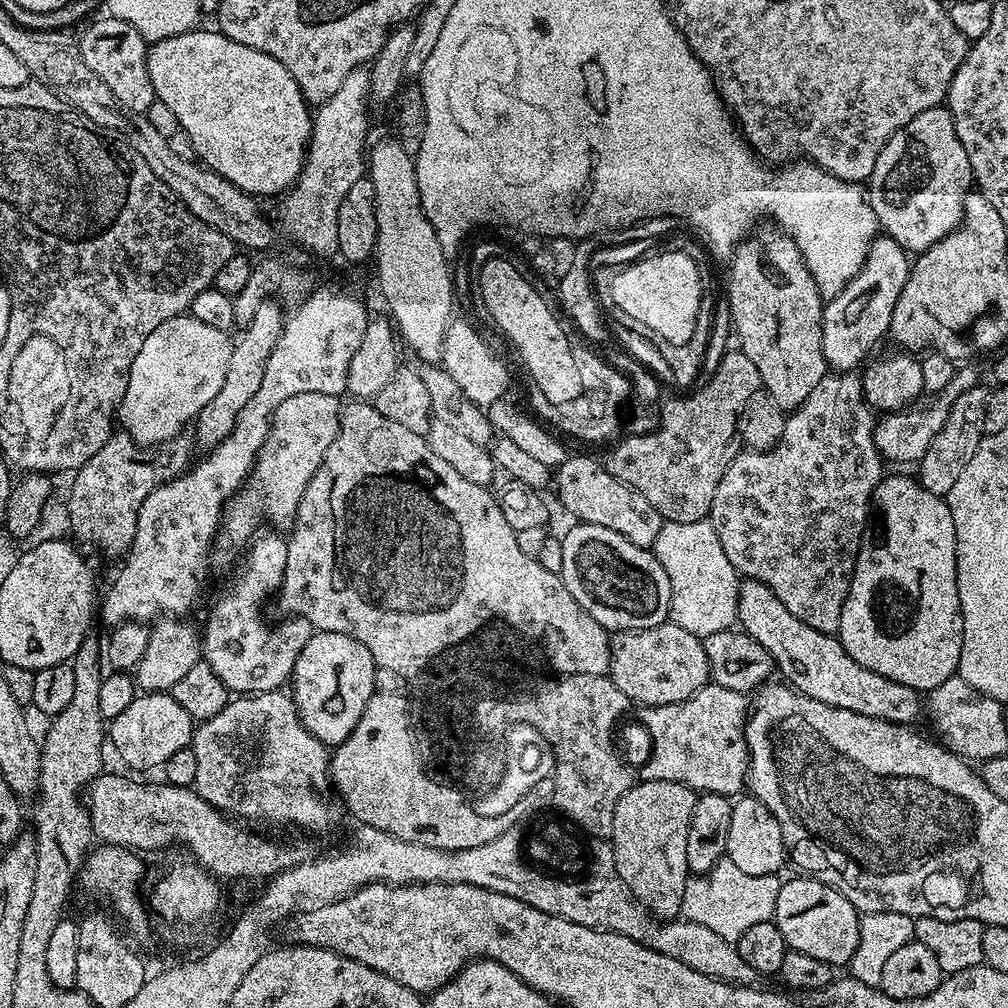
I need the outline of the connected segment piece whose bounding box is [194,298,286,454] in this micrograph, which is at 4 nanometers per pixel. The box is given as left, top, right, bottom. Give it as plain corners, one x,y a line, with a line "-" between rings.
261,299
256,305
254,314
243,327
241,332
244,333
240,337
238,335
235,337
230,362
226,365
226,379
223,380
218,394
214,394
214,398
210,398
206,406
202,406
194,421
194,444
199,451
201,448
201,453
211,452
227,438
230,430
234,430
234,422
238,422
238,414
242,414
246,402
254,398
258,385
266,375
266,361
270,359
274,346
278,346
278,338
284,329
285,319
285,309
275,299

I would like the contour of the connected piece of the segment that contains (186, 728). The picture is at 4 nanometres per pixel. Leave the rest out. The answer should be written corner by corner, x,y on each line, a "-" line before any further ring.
150,692
138,694
130,706
115,716
108,726
108,738
128,767
152,770
163,767
175,751
189,747
195,729
192,716
175,702
171,693

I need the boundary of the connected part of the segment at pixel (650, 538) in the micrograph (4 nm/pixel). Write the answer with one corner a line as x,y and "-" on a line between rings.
569,455
554,472
554,488
560,504
581,524
606,526
606,530
614,530
614,534
622,534
634,546
651,549
658,538
658,530
666,523
664,517
638,494
626,482
614,478
607,467
600,464
592,456

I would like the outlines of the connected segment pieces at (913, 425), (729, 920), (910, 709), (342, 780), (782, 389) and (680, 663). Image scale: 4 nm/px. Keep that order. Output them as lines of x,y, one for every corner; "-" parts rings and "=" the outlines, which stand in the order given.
972,366
957,367
954,378
950,378
950,386
946,386
946,390
935,393
931,397
932,404
926,405
925,408
912,406
903,412
883,413
877,419
874,442
885,461
893,460
896,464
915,465
923,458
926,450
930,450
930,442
934,442
934,438
942,430
942,426
946,426
946,418
950,414
952,403
962,394
966,394
966,390
977,387
976,372
968,367
=
727,858
720,860
709,872
691,877
682,898
680,911
683,919
707,926
714,934
733,942
740,940
750,926
772,920
778,906
778,890
782,883
779,875
755,876
738,870
=
741,579
736,619
742,631
750,638
754,638
754,642
758,642
762,650
771,654
775,661
775,671
781,672
785,676
781,677
803,696
809,696
818,702
826,702
826,706
838,706
842,710
854,710
854,714
866,714
866,718
889,720
891,724
912,726
917,723
915,720
922,716
921,693
910,686
902,686
902,682
890,682
890,678
882,678
882,674
874,674
874,670
866,670
866,666
858,666
858,662
854,662
854,658
846,654
839,635
819,632
814,630
814,626
806,626
802,618
794,618
794,614
790,614
790,610
786,610
786,606
778,602
770,586
757,580
=
373,692
370,702
366,702
366,710
362,710
362,718
358,718
358,726
354,726
346,742
335,745
330,756
331,787
342,801
347,815
349,812
356,819
357,825
374,826
374,830
382,830
402,842
414,842
418,846
457,852
470,850
474,846
483,846
486,842
493,841
499,835
517,827
520,821
516,820
530,815
535,808
542,807
544,803
547,805
551,801
553,781
543,780
513,803
510,814
502,814
502,818
481,818
475,814
472,805
468,804
466,797
462,794
446,787
435,787
421,776
420,768
416,766
414,748
415,740
407,730
404,702
397,696
385,696
=
776,226
771,227
764,228
761,232
759,230
753,231
745,236
731,253
731,256
733,256
732,269
728,272
728,308
732,311
732,324
736,327
737,338
740,339
740,344
738,344
739,351
744,352
746,358
750,358
750,362
754,362
754,366
758,366
758,374
760,375
763,391
768,392
770,398
774,398
774,402
778,402
778,406
785,414
791,414
810,398
810,392
830,372
826,358
822,354
822,314
824,313
826,300
825,297
821,296
818,286
810,274
810,270
798,250
798,246
789,238
787,231
781,230
=
665,622
649,628
617,632
611,642
608,675
633,705
657,708
677,704
709,683
703,639
690,634
690,630
682,630
682,626

